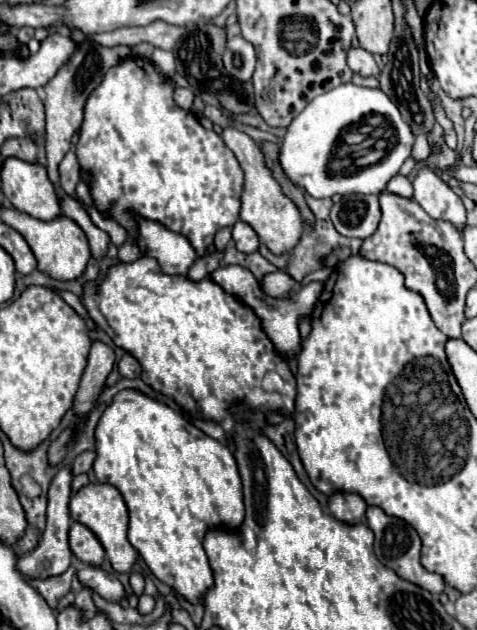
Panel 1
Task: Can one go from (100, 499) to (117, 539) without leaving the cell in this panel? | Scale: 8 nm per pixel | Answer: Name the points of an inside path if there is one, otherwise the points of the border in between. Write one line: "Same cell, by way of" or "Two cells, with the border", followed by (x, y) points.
Same cell, by way of (119, 530)

